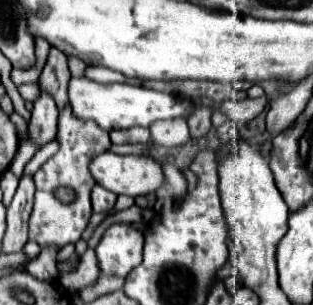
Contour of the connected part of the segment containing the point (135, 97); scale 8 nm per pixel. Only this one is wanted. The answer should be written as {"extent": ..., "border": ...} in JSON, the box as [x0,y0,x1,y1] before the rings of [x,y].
{"extent":[69,78,191,130],"border":[[[71,78],[69,82],[69,102],[73,114],[83,120],[95,120],[103,130],[119,130],[119,128],[151,128],[157,120],[169,118],[185,118],[187,110],[191,108],[191,100],[179,98],[175,94],[165,94],[159,90],[131,86],[131,84],[101,84],[89,78]]]}

